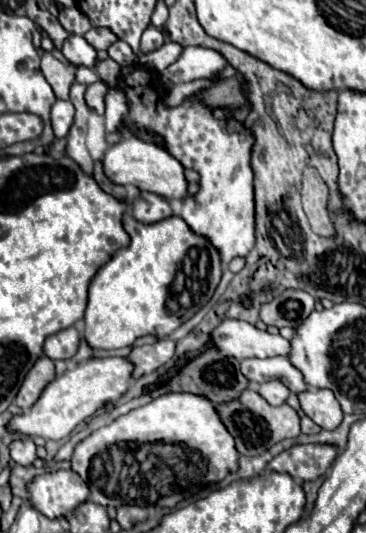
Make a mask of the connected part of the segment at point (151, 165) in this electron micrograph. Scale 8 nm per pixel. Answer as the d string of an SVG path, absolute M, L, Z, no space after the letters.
M126 134L118 144L110 146L104 152L102 168L104 168L106 178L114 184L122 184L122 186L132 184L140 190L154 192L154 194L166 196L166 198L184 198L186 196L188 184L184 178L182 164L174 156L168 156L168 152L164 152L164 148L160 148L152 142L144 142L144 140L136 138L134 134Z

